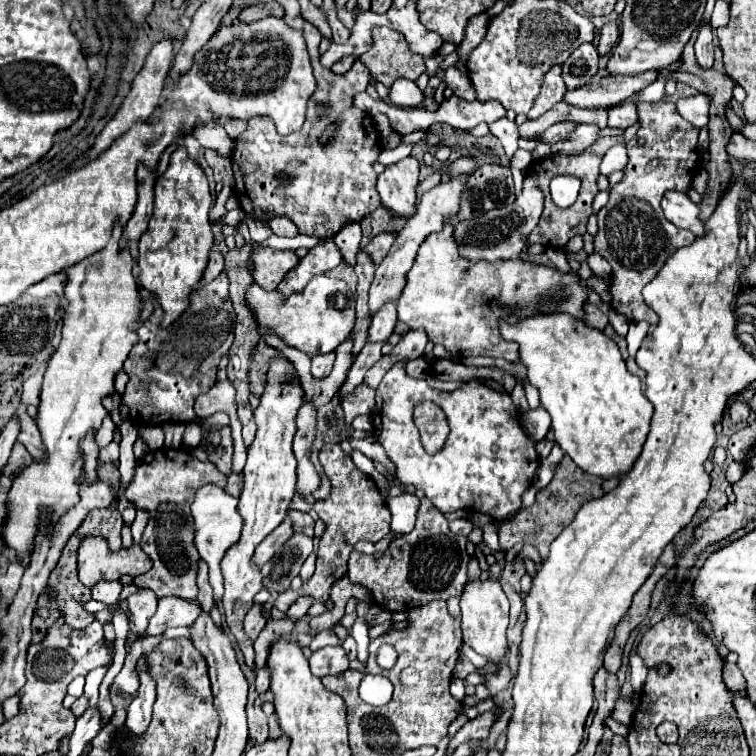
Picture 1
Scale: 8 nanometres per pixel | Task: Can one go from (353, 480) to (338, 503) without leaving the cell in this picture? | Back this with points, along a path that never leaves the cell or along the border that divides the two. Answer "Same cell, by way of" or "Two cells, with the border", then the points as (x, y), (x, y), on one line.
Same cell, by way of (350, 491)

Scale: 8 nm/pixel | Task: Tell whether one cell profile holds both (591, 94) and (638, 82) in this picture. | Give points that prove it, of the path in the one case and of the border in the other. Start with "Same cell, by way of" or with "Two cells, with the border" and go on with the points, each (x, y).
Same cell, by way of (614, 95)

